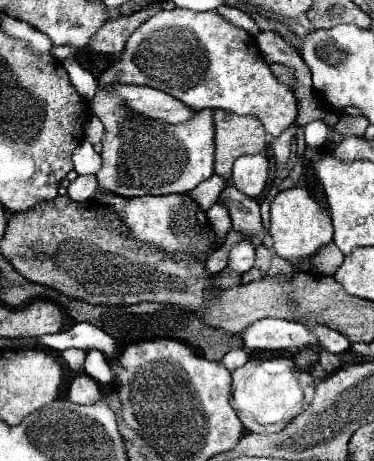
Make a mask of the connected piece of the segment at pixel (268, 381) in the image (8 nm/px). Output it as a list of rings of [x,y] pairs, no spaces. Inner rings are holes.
[[[290,358],[250,360],[232,372],[232,406],[248,432],[274,434],[286,428],[314,398],[314,380],[308,372],[294,366]],[[310,386],[310,394],[308,394]]]

